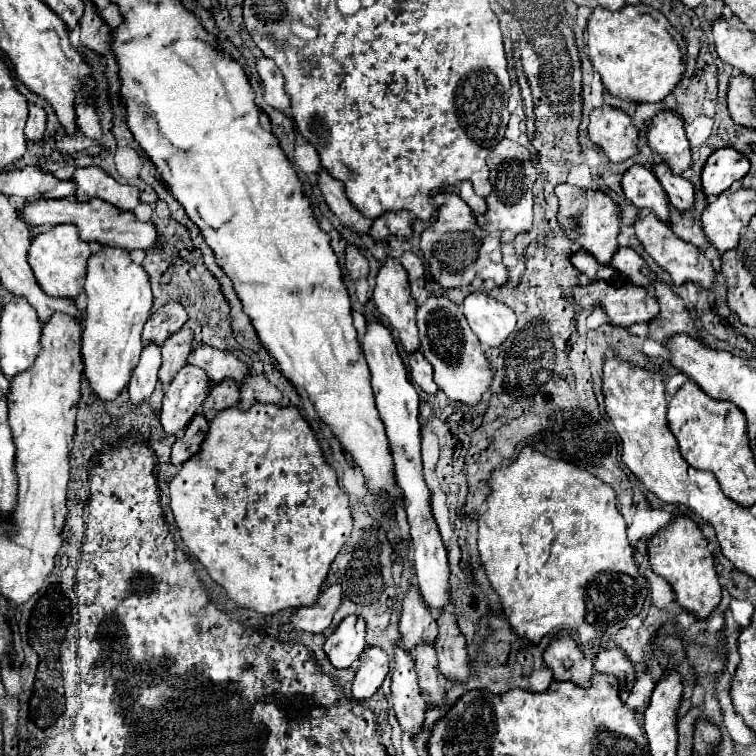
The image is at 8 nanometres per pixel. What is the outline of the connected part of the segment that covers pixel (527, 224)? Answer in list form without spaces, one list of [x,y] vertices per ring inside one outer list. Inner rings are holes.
[[[504,139],[492,151],[492,155],[488,155],[488,167],[490,167],[492,193],[486,197],[486,201],[474,193],[470,181],[460,183],[460,197],[470,205],[474,213],[478,213],[476,217],[478,227],[484,227],[484,231],[512,231],[514,235],[530,231],[532,229],[532,185],[538,175],[532,165],[530,153],[520,143]],[[486,203],[488,203],[488,211],[486,211]]]

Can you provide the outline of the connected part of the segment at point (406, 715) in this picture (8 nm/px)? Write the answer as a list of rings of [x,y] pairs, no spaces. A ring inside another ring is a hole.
[[[394,647],[394,671],[392,671],[392,701],[396,719],[404,733],[414,739],[424,727],[426,701],[420,695],[418,675],[414,669],[414,659],[402,647]]]

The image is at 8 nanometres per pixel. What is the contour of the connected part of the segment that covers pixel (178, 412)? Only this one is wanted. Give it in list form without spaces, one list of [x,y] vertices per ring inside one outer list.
[[[186,365],[176,373],[172,383],[166,387],[160,411],[160,423],[168,435],[178,435],[186,429],[206,401],[212,385],[214,383],[200,367]]]

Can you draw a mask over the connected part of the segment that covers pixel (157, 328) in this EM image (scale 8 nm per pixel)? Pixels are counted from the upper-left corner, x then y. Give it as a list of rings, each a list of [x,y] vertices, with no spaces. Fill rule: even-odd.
[[[170,301],[170,303],[162,305],[158,311],[154,311],[152,317],[146,321],[142,341],[144,343],[156,341],[162,345],[186,321],[188,321],[188,313],[182,309],[182,305],[178,301]]]

